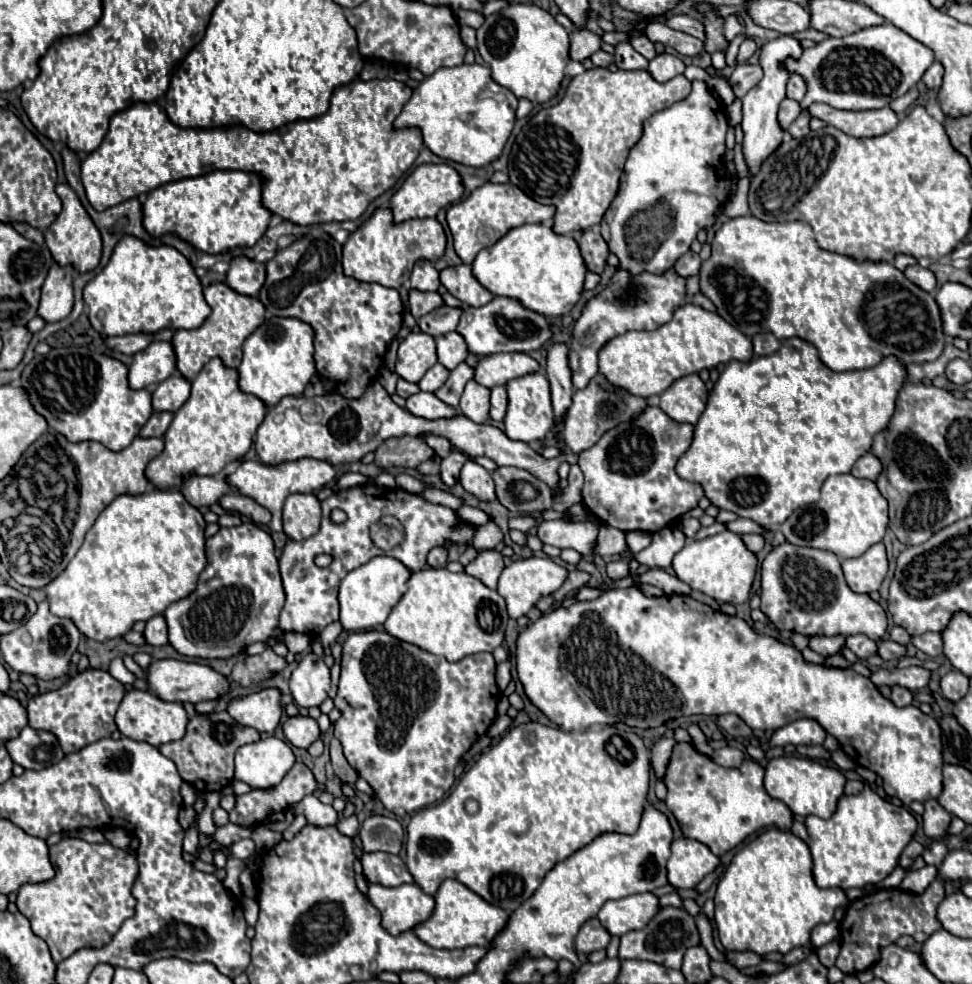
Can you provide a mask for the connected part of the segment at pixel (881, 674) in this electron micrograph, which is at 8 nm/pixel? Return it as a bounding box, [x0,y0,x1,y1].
[871,667,929,691]

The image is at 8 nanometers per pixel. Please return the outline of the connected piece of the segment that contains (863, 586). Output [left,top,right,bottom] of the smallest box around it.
[843,543,887,595]

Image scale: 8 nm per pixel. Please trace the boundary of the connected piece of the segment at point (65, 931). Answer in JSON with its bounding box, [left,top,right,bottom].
[17,837,137,963]

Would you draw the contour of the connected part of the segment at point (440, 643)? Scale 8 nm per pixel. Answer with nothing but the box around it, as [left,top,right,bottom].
[385,569,507,661]

